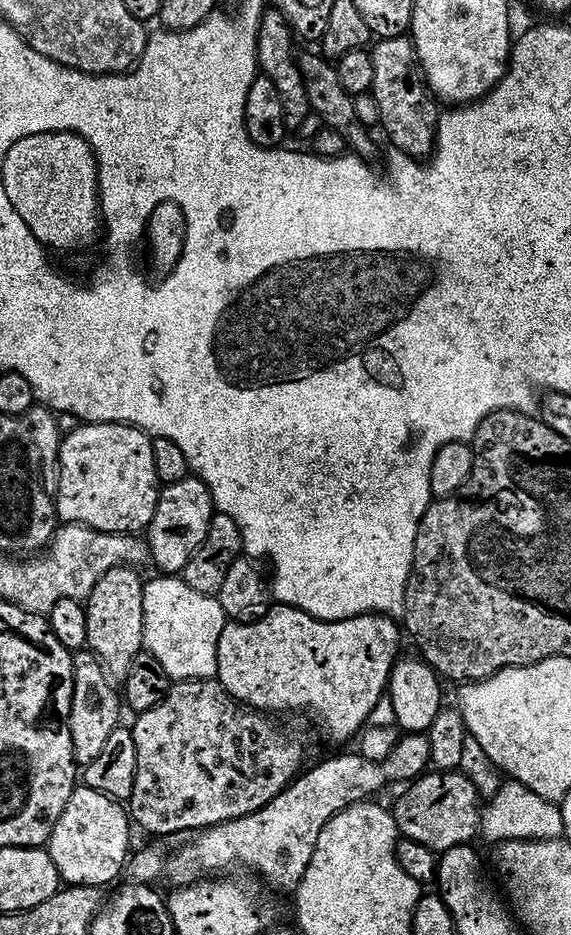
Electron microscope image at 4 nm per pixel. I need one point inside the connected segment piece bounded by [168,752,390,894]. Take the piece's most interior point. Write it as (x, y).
(278, 840)

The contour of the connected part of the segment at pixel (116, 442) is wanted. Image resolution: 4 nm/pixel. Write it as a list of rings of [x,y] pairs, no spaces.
[[[84,424],[76,426],[72,433],[65,435],[60,441],[60,462],[58,465],[58,492],[60,488],[60,501],[56,508],[60,511],[61,521],[75,522],[78,525],[84,525],[95,532],[102,533],[127,533],[140,534],[145,530],[151,529],[152,519],[158,510],[160,493],[162,491],[162,481],[158,470],[156,469],[156,445],[153,437],[149,436],[141,428],[133,428],[130,424]]]

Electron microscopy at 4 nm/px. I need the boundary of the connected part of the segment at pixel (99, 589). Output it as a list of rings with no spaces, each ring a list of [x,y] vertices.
[[[131,567],[105,571],[96,588],[86,600],[88,619],[88,643],[100,664],[112,664],[124,672],[124,664],[134,662],[134,658],[144,647],[142,634],[142,598],[145,581],[140,580],[140,572]]]

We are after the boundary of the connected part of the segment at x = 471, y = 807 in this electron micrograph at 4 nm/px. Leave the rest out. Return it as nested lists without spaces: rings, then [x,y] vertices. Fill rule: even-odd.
[[[448,770],[443,774],[436,774],[440,776],[432,776],[433,774],[425,774],[420,777],[419,780],[415,781],[411,785],[412,788],[408,793],[405,794],[404,797],[401,798],[400,801],[397,802],[396,808],[394,807],[394,815],[396,818],[396,825],[398,826],[398,830],[400,831],[401,837],[406,841],[413,840],[416,844],[421,844],[424,848],[429,848],[430,851],[436,852],[435,854],[443,854],[449,852],[450,850],[454,850],[455,848],[463,848],[465,846],[471,845],[473,843],[472,839],[475,836],[479,837],[482,832],[482,800],[480,804],[480,792],[476,789],[476,784],[471,780],[468,776],[463,776],[463,771],[460,770]]]

